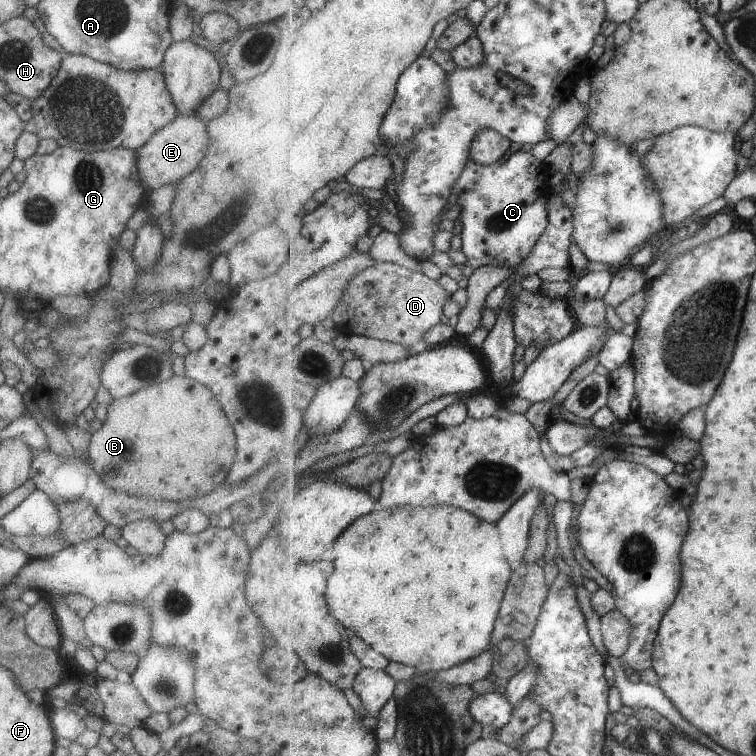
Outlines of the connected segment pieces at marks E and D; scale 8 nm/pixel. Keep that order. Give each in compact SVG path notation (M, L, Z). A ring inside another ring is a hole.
M179 113L173 121L165 124L135 152L136 176L140 184L147 189L147 194L158 187L177 183L197 167L205 155L208 137L205 131L205 122L196 114Z
M376 263L349 284L339 307L330 318L344 333L347 308L347 330L351 334L407 347L421 340L427 331L441 322L445 306L448 306L452 296L451 292L441 288L439 282L428 278L423 272L412 272L399 264Z

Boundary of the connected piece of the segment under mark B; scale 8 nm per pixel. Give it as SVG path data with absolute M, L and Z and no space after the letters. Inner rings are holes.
M182 376L113 399L101 429L91 432L88 458L97 477L112 490L161 501L181 501L213 491L223 482L234 462L233 430L213 394L201 384Z

